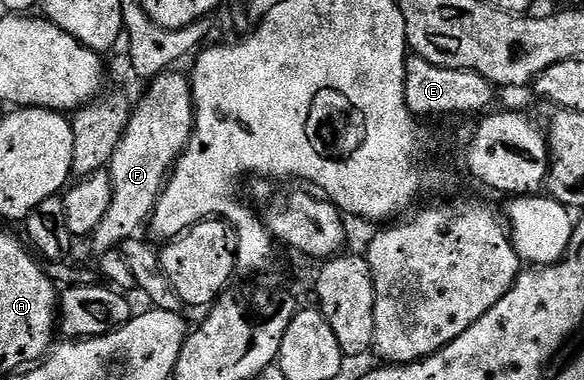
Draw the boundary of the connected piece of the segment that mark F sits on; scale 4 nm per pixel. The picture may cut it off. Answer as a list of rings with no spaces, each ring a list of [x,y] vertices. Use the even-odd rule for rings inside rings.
[[[178,71],[161,73],[149,82],[146,98],[139,105],[137,102],[136,111],[131,112],[126,134],[116,147],[116,155],[112,155],[108,166],[112,203],[108,203],[108,215],[92,234],[99,254],[117,250],[122,242],[139,236],[138,228],[149,222],[174,164],[190,143],[194,133],[194,89],[185,72],[174,72]]]

